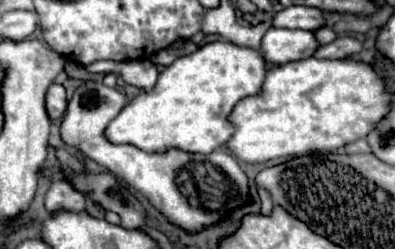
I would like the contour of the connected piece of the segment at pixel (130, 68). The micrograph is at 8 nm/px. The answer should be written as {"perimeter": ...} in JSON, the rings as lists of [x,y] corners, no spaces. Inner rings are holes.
{"perimeter":[[[126,60],[126,62],[94,62],[86,66],[90,72],[114,72],[124,78],[126,84],[132,84],[142,90],[152,90],[158,80],[158,70],[150,60]]]}

